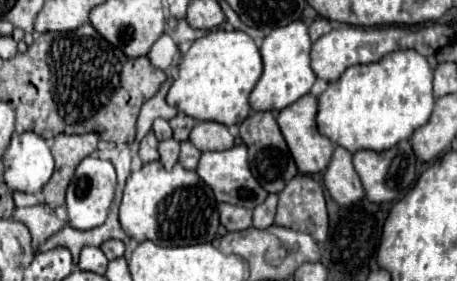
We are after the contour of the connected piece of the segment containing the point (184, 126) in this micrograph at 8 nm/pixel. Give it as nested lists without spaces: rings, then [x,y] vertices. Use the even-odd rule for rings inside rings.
[[[178,113],[178,115],[170,121],[170,127],[172,127],[172,131],[174,131],[174,139],[186,141],[194,125],[196,125],[196,121],[194,121],[192,117],[188,117],[188,115],[184,115],[184,113]]]

